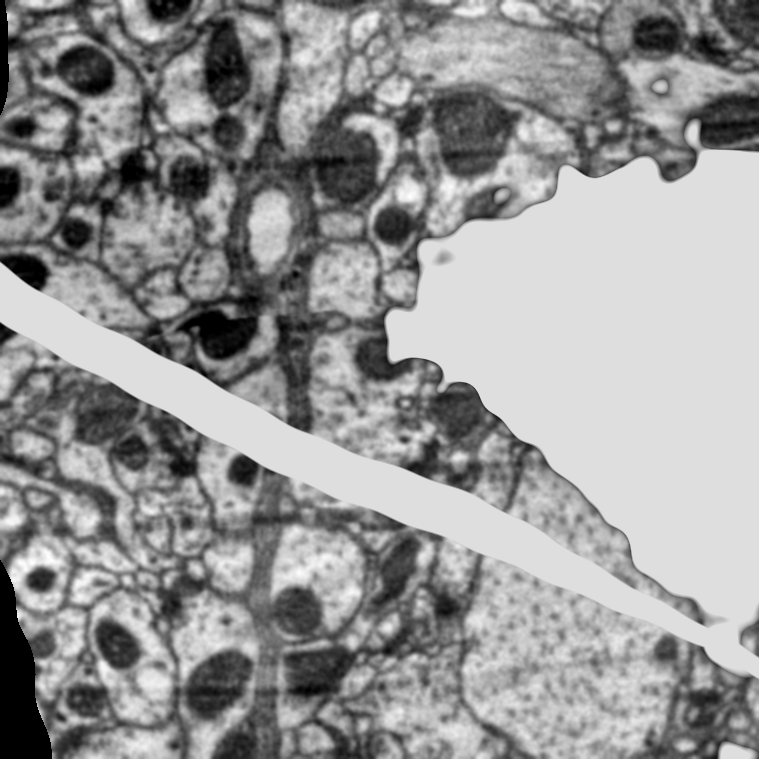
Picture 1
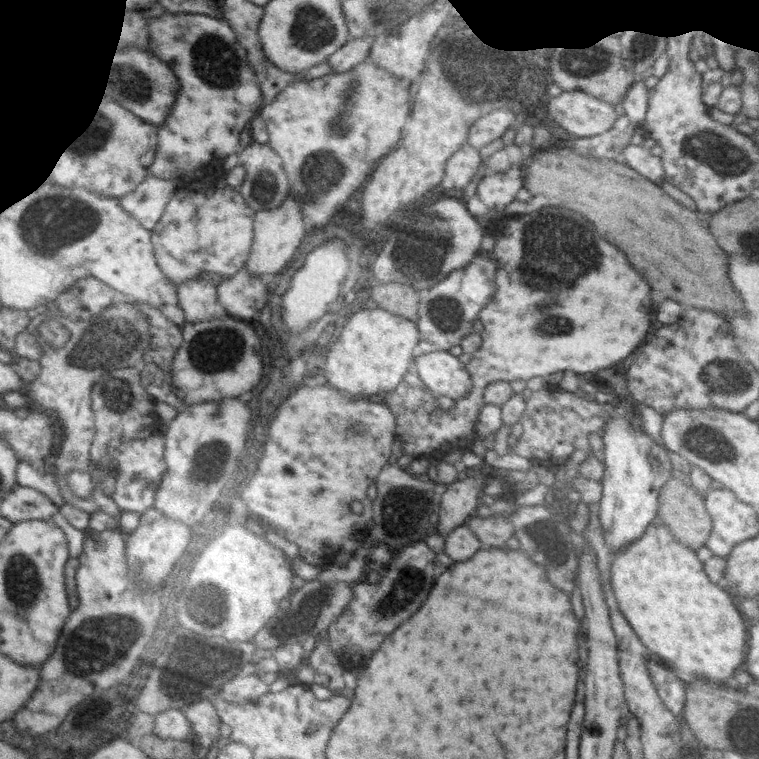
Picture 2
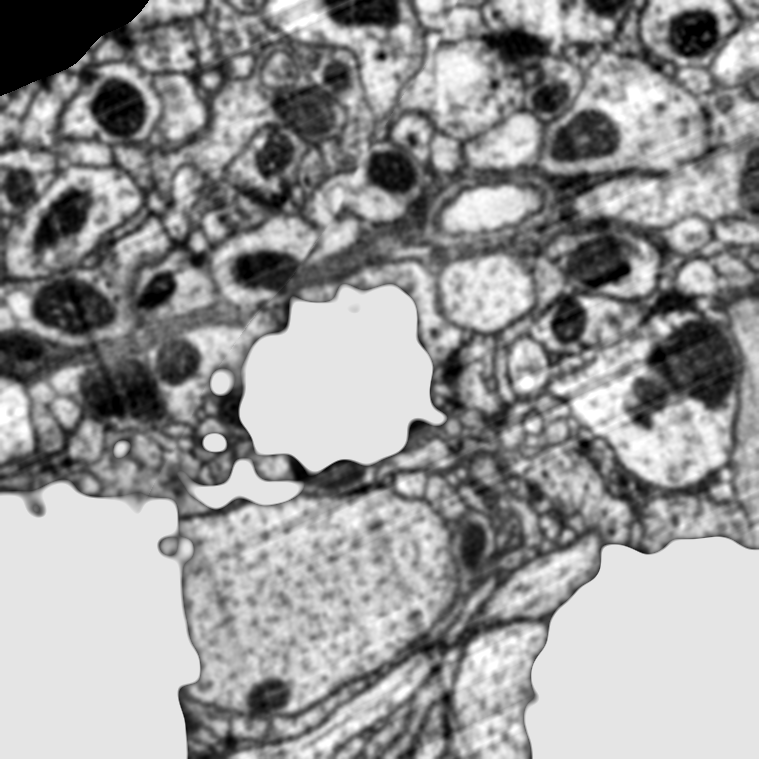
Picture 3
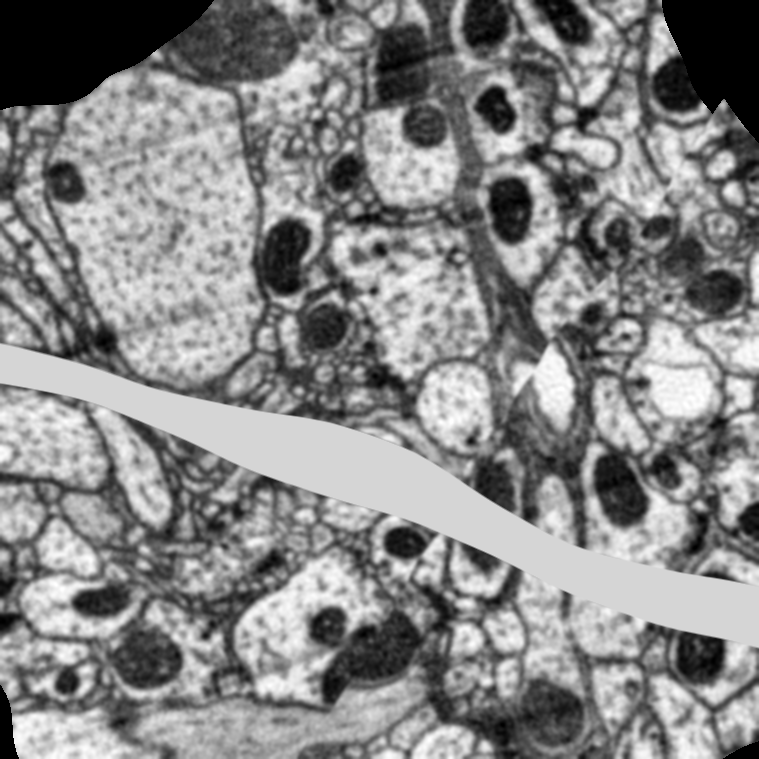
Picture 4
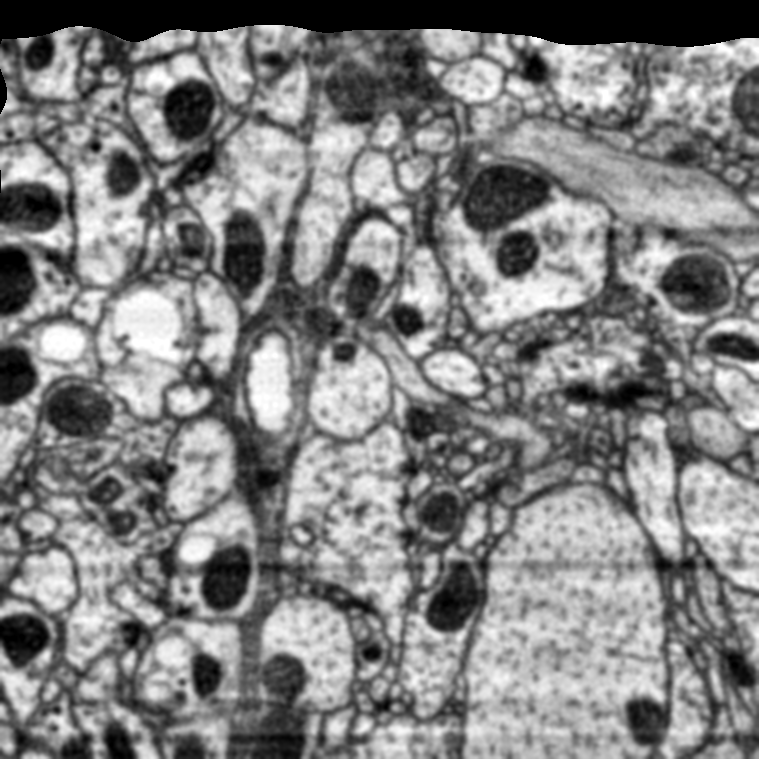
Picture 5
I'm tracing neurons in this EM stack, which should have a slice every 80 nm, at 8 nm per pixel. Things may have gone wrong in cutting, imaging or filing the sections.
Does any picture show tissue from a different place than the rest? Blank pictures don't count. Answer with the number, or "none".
none

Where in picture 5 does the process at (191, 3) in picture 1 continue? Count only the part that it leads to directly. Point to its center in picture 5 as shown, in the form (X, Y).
(174, 103)

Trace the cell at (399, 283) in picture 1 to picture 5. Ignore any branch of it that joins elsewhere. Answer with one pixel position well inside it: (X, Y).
(455, 372)

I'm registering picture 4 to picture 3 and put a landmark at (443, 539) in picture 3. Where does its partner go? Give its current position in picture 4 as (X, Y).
(209, 366)

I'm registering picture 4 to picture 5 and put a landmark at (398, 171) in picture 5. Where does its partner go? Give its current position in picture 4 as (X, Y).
(483, 640)

